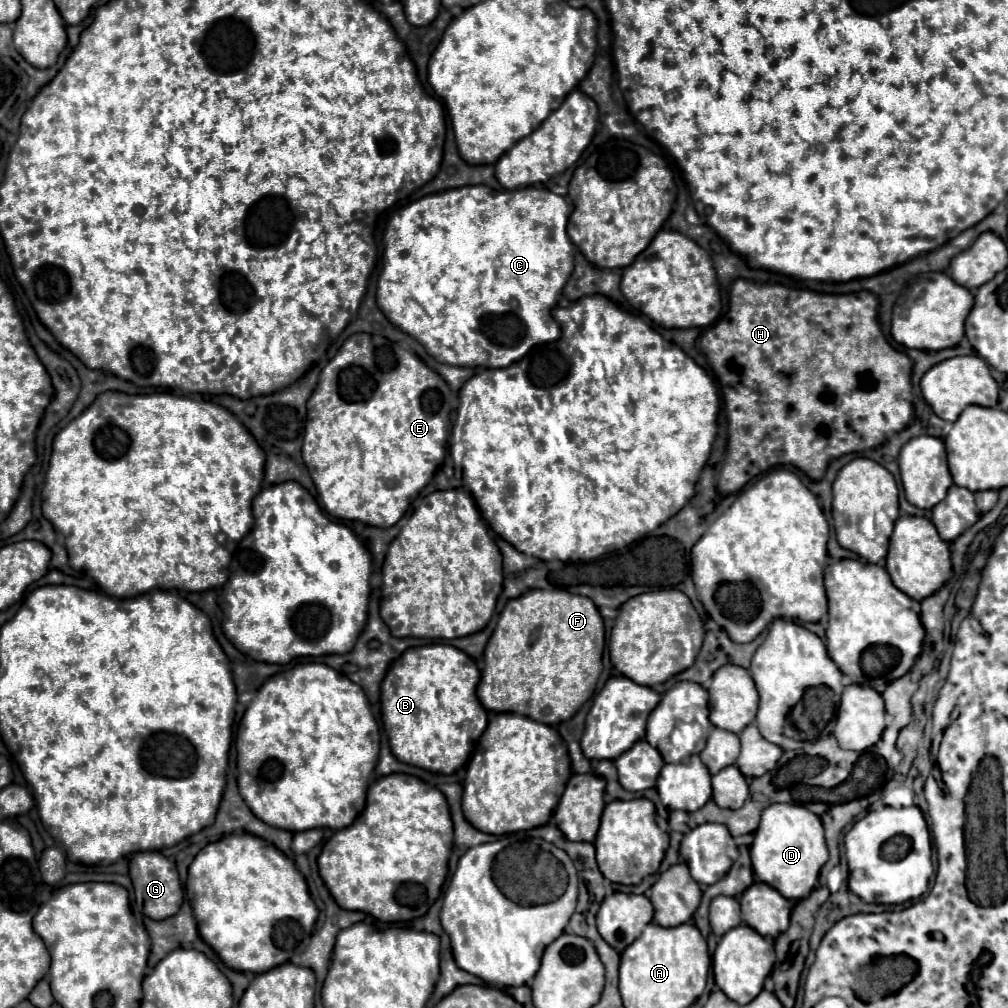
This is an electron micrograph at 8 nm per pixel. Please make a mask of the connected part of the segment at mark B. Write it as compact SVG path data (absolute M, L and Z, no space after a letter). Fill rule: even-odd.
M434 643L434 645L408 649L390 667L388 675L382 681L382 721L390 737L392 753L404 763L428 769L432 773L442 773L442 775L452 775L464 763L468 763L474 753L474 745L484 733L488 723L486 721L488 713L476 699L478 681L480 681L480 671L476 663L464 651L452 645Z

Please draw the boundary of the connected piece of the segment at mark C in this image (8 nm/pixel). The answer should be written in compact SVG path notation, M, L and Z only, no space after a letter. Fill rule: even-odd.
M474 185L422 197L386 219L384 269L378 279L376 303L392 325L412 335L440 363L508 367L534 345L560 337L552 307L574 269L574 245L566 235L570 213L572 207L564 197L536 186L496 191Z

